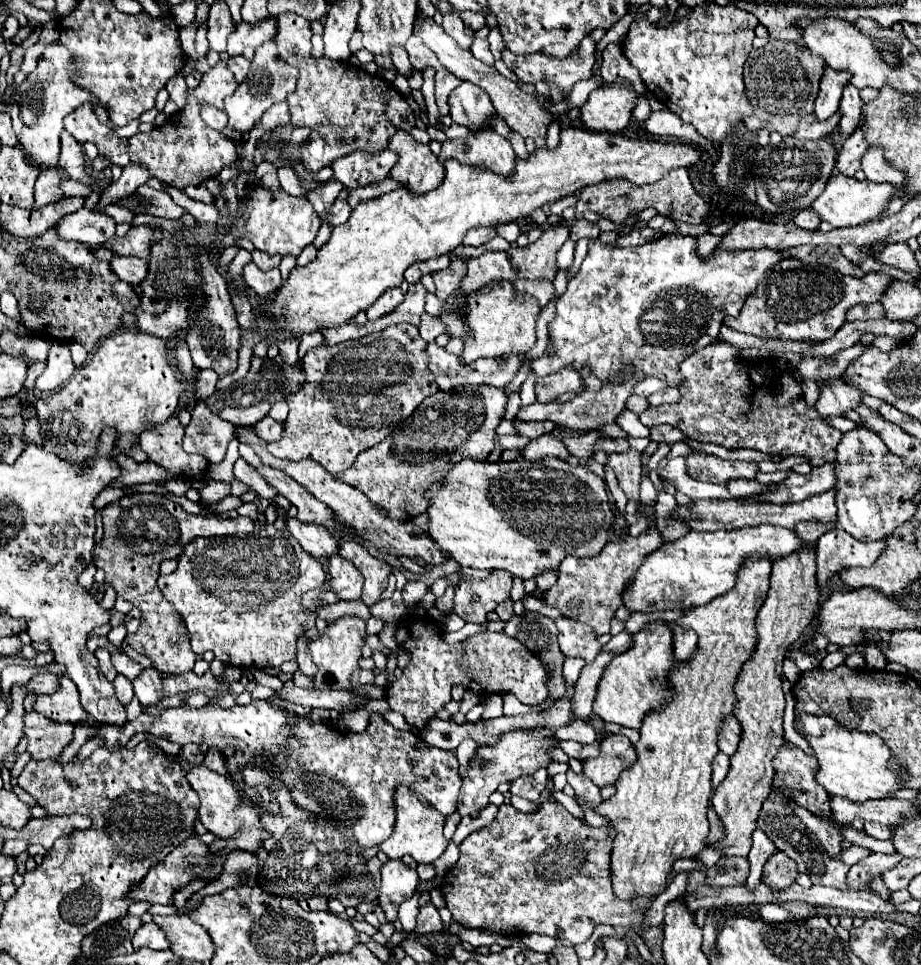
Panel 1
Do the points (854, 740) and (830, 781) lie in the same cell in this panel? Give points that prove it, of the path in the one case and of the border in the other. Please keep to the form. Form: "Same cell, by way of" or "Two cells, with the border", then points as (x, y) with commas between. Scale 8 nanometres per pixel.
Same cell, by way of (845, 761)

